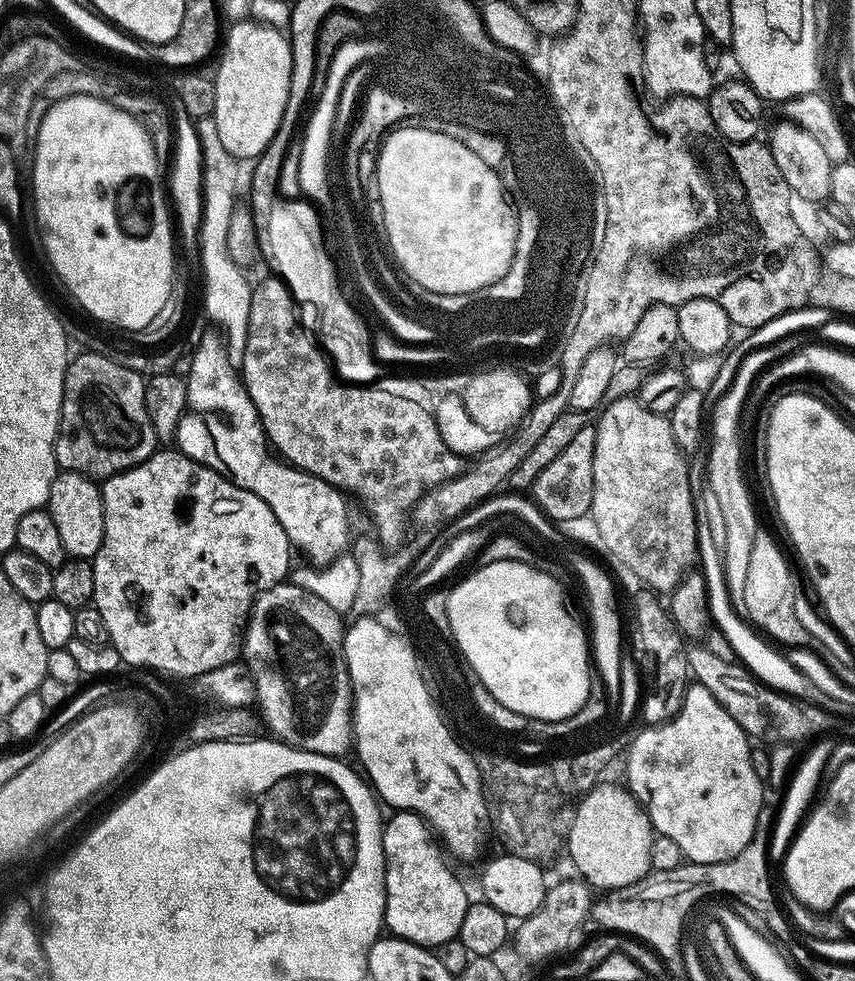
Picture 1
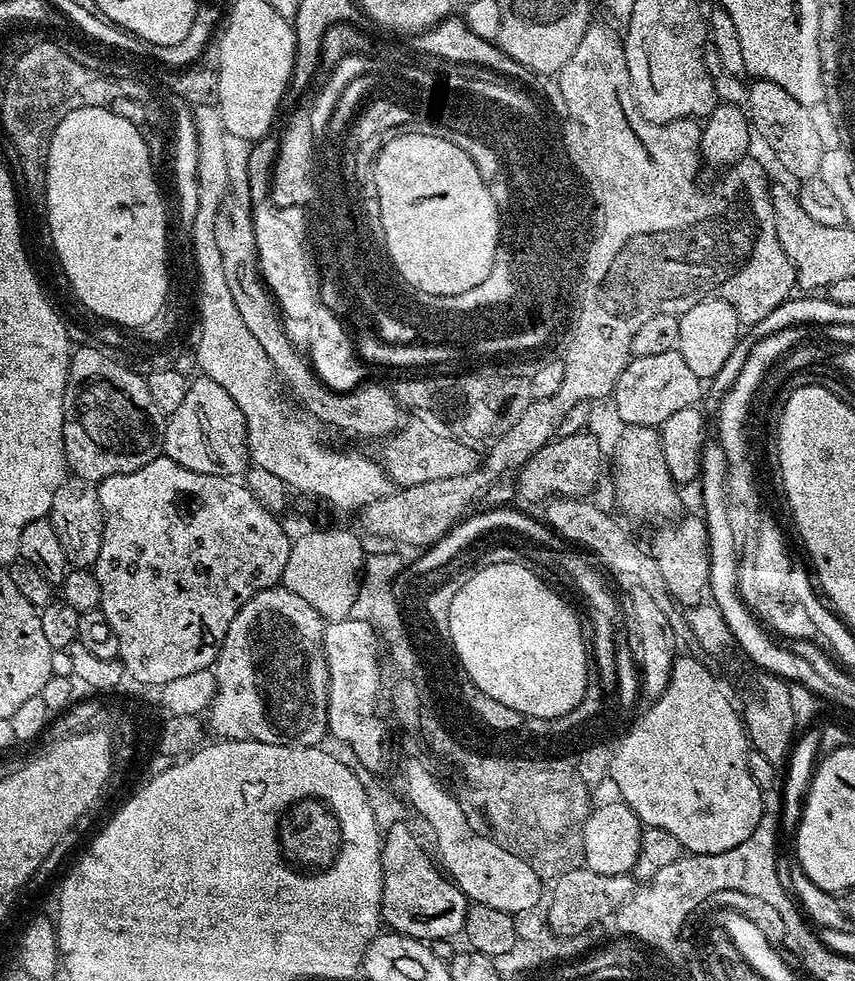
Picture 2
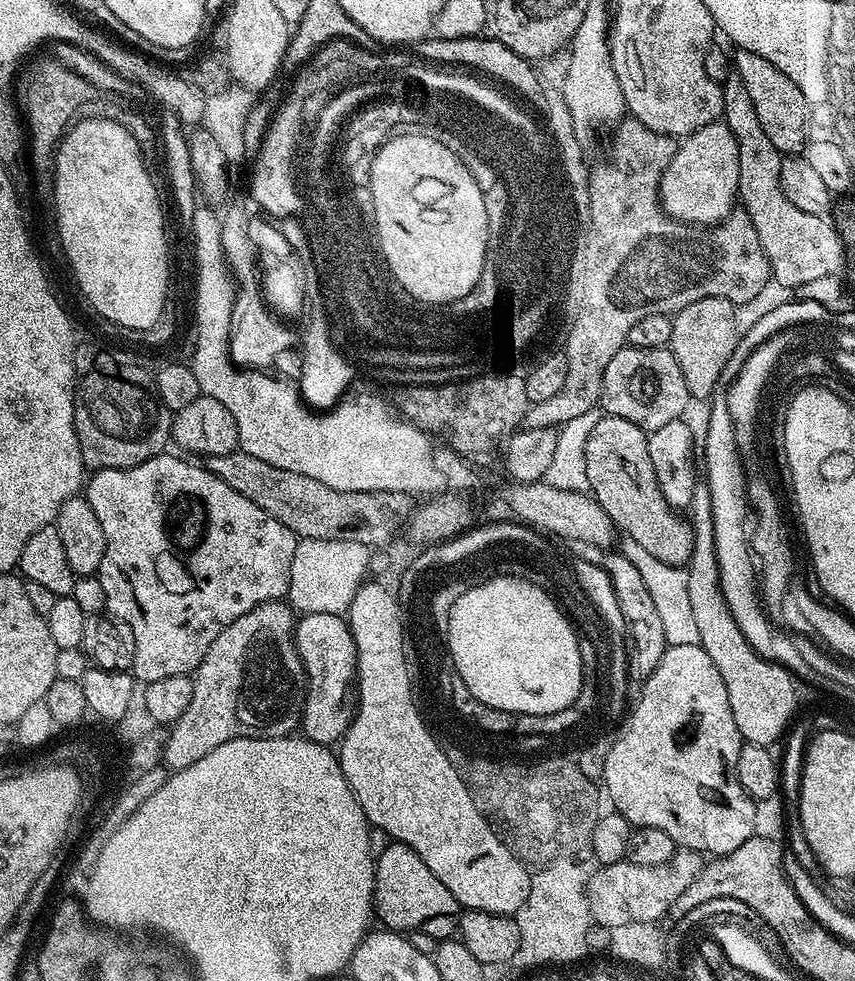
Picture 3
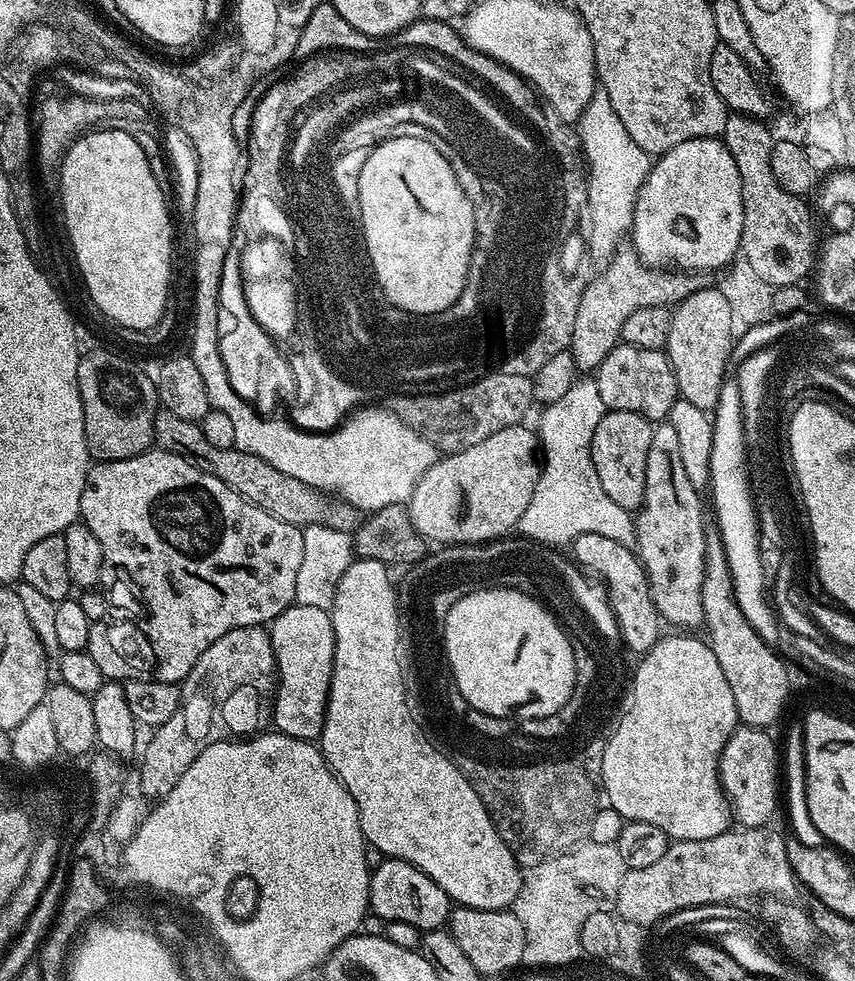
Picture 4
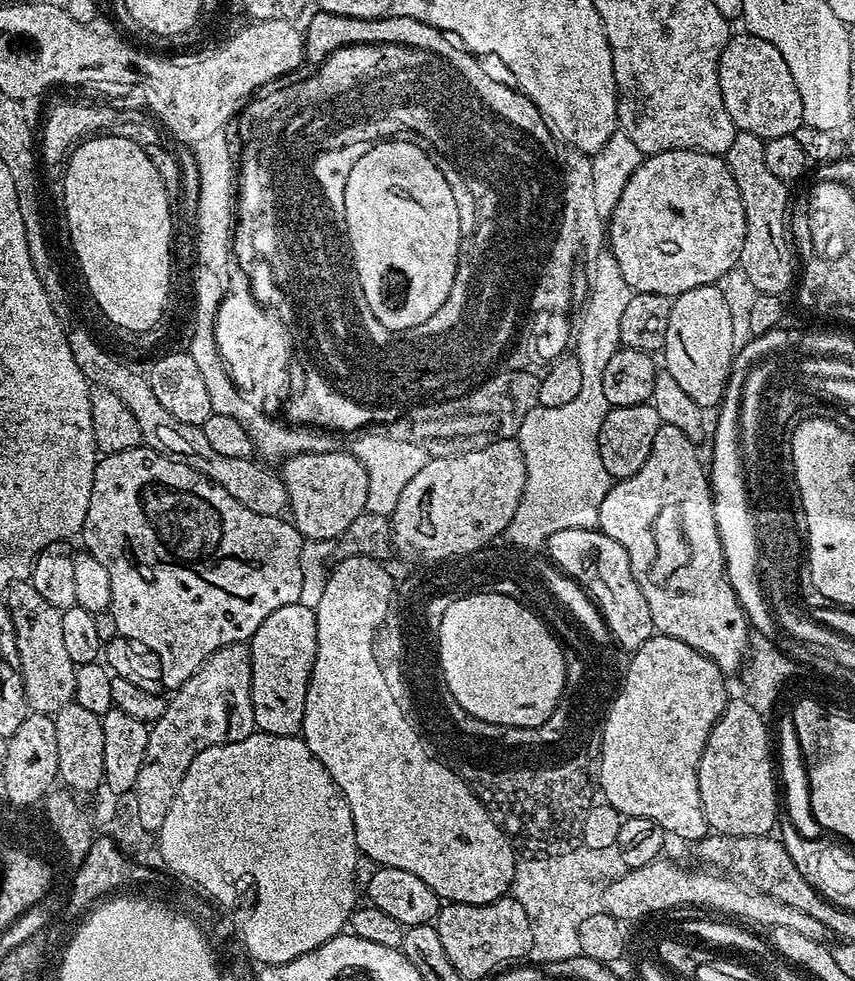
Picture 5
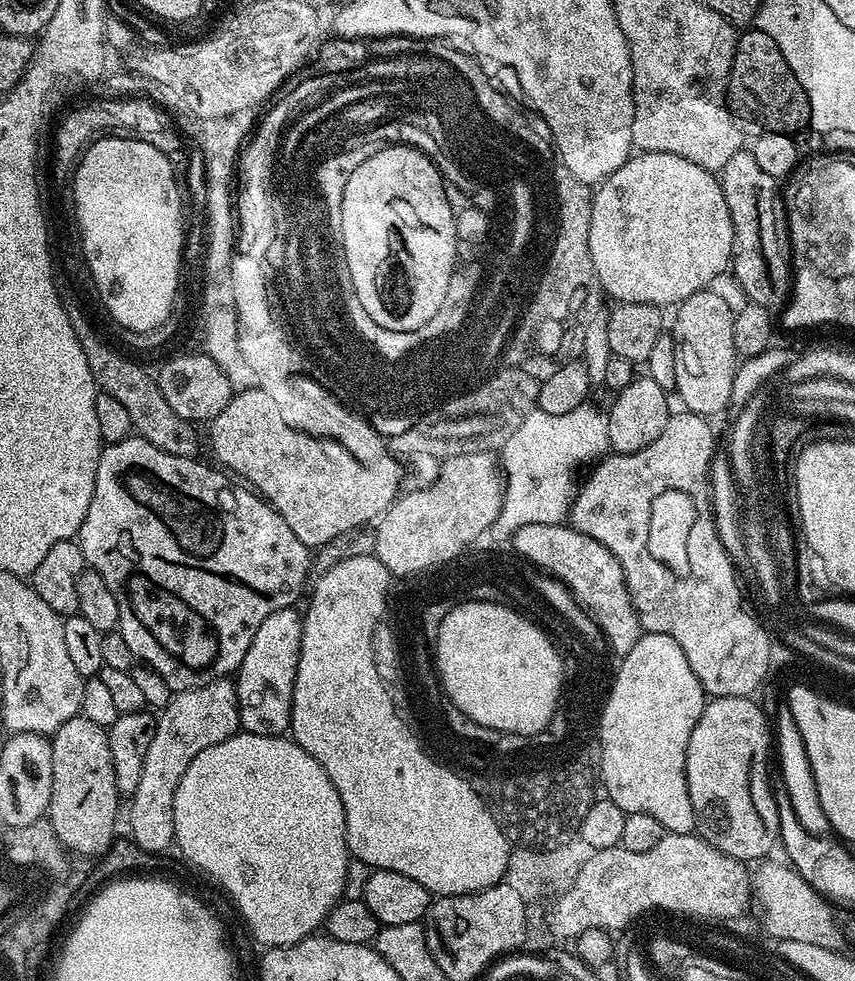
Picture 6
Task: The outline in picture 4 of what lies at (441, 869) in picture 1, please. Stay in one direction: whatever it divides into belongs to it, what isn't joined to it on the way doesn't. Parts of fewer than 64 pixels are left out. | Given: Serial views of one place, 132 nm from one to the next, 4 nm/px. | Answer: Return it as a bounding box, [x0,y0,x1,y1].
[368,858,450,933]

